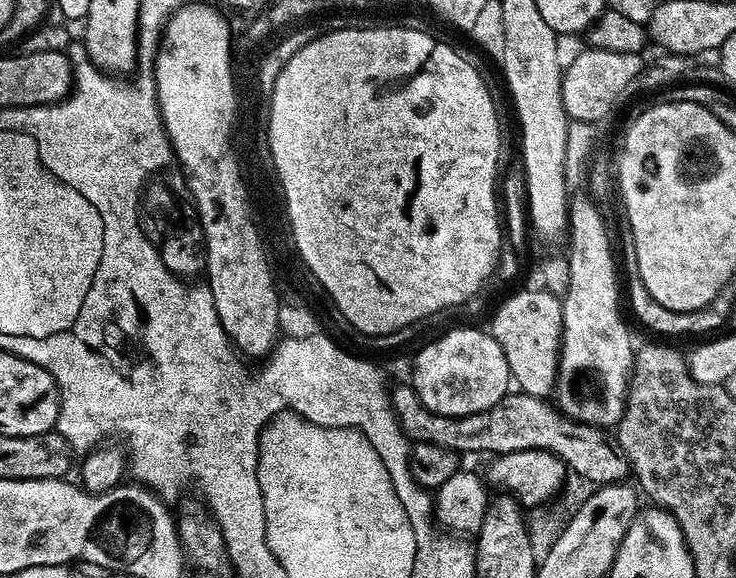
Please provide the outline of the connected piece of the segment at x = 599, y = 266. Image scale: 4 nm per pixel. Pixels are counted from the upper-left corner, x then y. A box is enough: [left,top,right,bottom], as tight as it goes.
[554,195,634,430]

